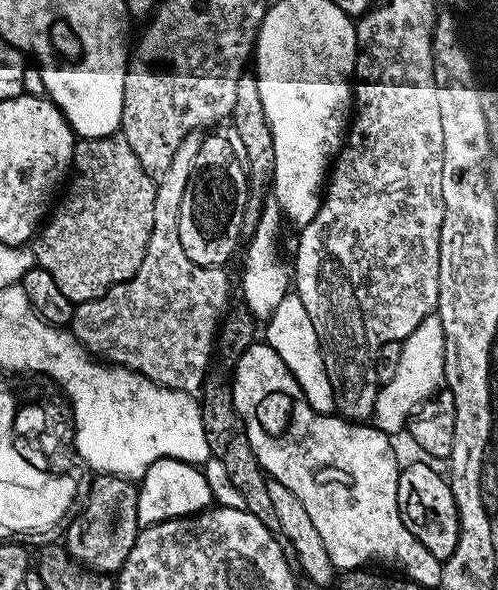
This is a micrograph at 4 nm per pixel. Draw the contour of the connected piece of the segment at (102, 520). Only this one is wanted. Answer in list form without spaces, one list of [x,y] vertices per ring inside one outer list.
[[[97,473],[92,478],[93,484],[89,487],[89,496],[81,511],[81,531],[71,532],[63,543],[69,558],[82,567],[102,573],[117,573],[127,561],[127,553],[131,553],[137,540],[137,487],[118,475]]]

